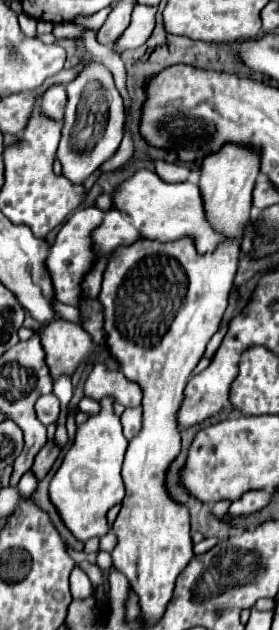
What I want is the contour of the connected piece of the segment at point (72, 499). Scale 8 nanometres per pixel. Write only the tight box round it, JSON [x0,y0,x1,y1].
[49,398,129,542]

